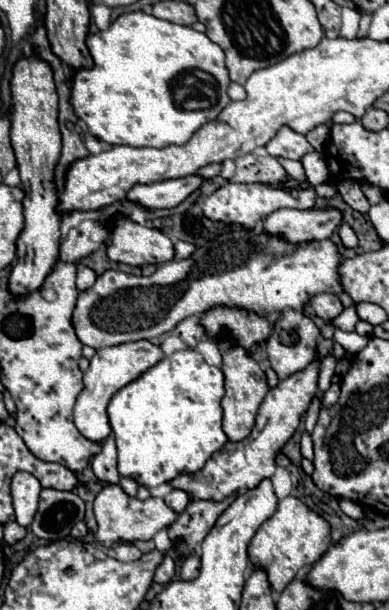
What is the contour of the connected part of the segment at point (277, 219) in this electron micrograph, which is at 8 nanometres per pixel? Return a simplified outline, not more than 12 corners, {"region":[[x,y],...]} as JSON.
{"region":[[280,208],[266,218],[268,234],[290,242],[330,238],[336,208]]}

